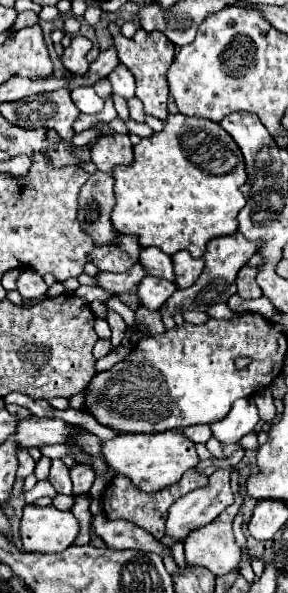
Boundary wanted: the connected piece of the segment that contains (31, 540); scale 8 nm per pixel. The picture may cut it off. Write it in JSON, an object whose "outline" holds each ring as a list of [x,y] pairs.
{"outline":[[[25,506],[19,534],[27,552],[63,552],[75,542],[79,522],[55,506]]]}

